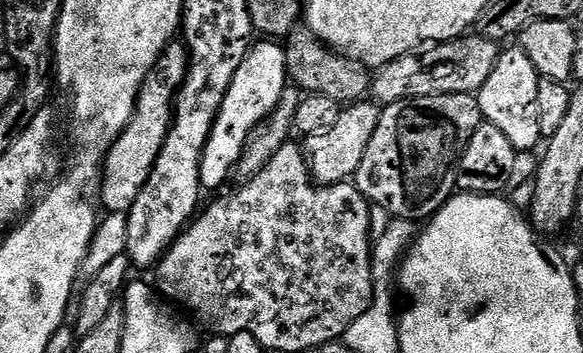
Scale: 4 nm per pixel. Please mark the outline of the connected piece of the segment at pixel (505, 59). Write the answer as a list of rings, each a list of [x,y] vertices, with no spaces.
[[[505,48],[497,57],[491,76],[487,76],[487,84],[483,84],[483,88],[475,95],[482,119],[495,124],[495,128],[499,128],[499,132],[503,132],[503,136],[507,136],[507,140],[511,140],[511,144],[519,152],[533,150],[537,145],[538,149],[543,142],[539,132],[540,79],[541,75],[537,73],[535,64],[531,64],[527,52],[520,48]]]

